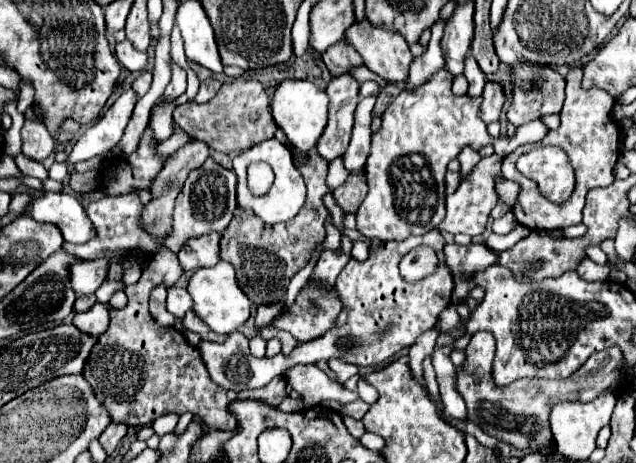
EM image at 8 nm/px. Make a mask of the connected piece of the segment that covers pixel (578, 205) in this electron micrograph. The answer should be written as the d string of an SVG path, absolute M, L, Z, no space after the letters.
M574 67L568 71L568 75L566 75L566 101L564 101L564 107L560 111L562 123L556 131L548 131L546 137L538 145L558 145L568 153L570 163L572 163L574 173L576 173L576 187L574 187L574 193L570 197L570 207L566 207L566 201L560 205L550 203L548 199L544 199L540 195L534 181L526 179L524 175L520 175L516 171L516 159L522 153L530 151L530 145L522 145L514 153L510 153L502 159L502 175L520 185L520 193L518 193L518 201L516 201L514 209L526 211L526 225L528 227L530 227L530 221L538 221L536 223L538 227L546 227L544 223L548 223L548 227L556 227L556 229L566 229L570 225L578 225L582 221L586 193L592 187L604 187L604 185L614 183L614 165L616 165L618 151L620 151L620 125L612 119L612 113L610 113L612 107L614 107L614 99L610 99L610 95L606 95L606 91L602 91L598 87L582 89L582 67Z

